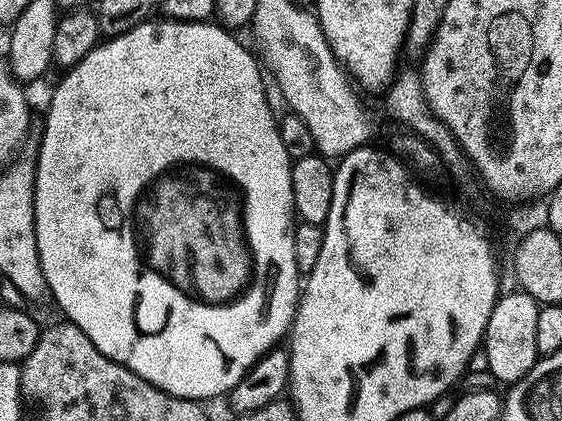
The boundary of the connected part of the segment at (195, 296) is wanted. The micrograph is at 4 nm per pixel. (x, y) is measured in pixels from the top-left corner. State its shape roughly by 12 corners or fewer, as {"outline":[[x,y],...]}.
{"outline":[[147,20],[54,86],[47,291],[177,398],[298,311],[255,51]]}

